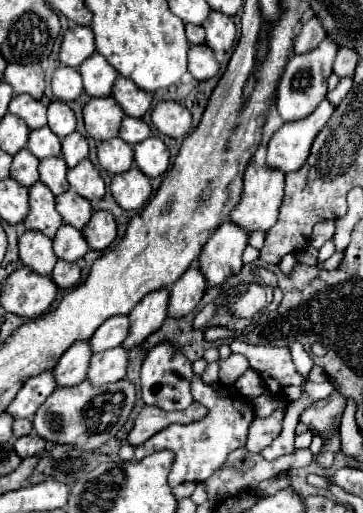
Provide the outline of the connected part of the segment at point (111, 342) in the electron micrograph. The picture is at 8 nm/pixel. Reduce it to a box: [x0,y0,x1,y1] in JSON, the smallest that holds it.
[88,316,128,354]

